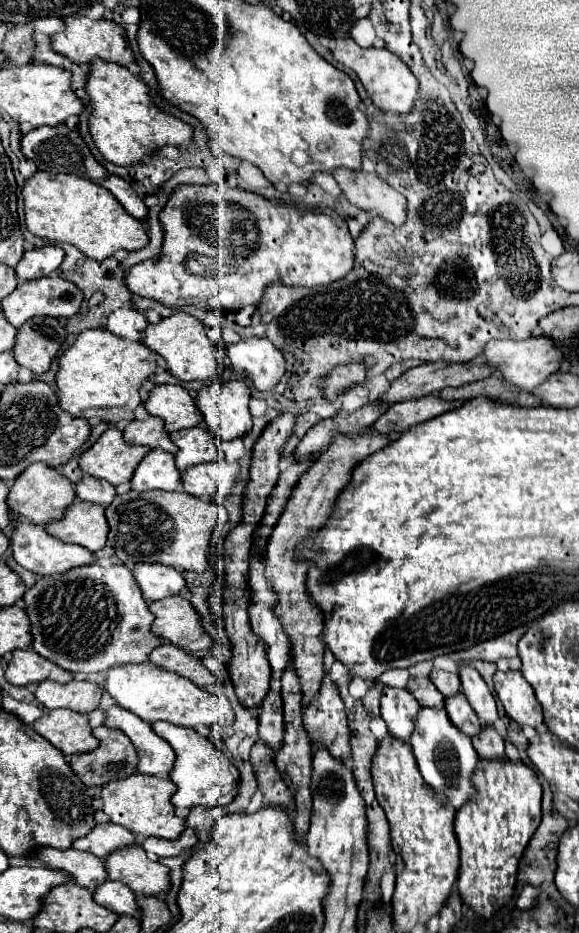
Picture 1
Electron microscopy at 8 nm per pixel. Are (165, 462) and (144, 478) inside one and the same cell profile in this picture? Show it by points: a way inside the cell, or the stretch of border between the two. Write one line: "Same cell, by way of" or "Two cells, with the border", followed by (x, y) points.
Same cell, by way of (157, 466)

